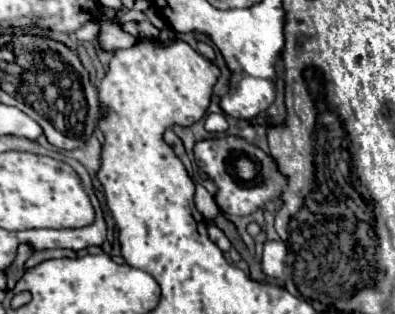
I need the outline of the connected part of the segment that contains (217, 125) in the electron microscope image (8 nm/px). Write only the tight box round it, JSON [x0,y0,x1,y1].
[205,114,228,133]

